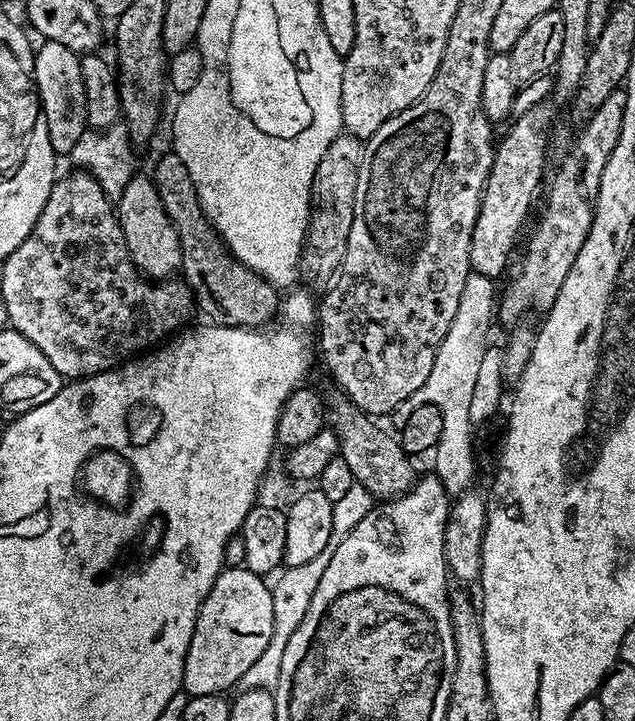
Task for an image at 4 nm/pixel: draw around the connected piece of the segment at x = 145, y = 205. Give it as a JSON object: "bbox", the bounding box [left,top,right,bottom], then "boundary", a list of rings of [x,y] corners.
{"bbox":[118,174,182,278],"boundary":[[[135,174],[130,178],[118,201],[118,215],[122,234],[126,238],[128,257],[141,274],[148,278],[168,278],[180,272],[182,250],[178,234],[162,206],[162,198],[158,198],[151,175]]]}

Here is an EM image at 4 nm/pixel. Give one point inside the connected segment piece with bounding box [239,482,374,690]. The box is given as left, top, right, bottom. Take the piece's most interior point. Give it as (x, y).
(292, 592)

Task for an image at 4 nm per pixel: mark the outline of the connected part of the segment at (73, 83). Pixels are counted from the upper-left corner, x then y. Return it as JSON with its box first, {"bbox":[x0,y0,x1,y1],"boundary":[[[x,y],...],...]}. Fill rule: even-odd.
{"bbox":[32,40,89,157],"boundary":[[[45,40],[44,45],[34,54],[32,75],[36,81],[36,93],[40,96],[42,123],[48,131],[52,151],[57,157],[67,157],[77,145],[78,138],[89,129],[80,56],[58,42]]]}

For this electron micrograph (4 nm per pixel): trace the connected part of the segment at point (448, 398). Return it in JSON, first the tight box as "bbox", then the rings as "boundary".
{"bbox":[415,271,495,498],"boundary":[[[473,271],[468,274],[454,321],[435,354],[433,369],[430,370],[429,377],[423,385],[415,391],[416,405],[436,405],[442,414],[442,432],[433,448],[432,457],[436,466],[435,475],[443,483],[445,493],[452,498],[469,491],[473,487],[472,482],[476,474],[471,436],[474,425],[470,422],[471,394],[474,391],[479,363],[482,362],[482,356],[488,347],[488,324],[494,320],[494,286],[495,281],[491,278]]]}

